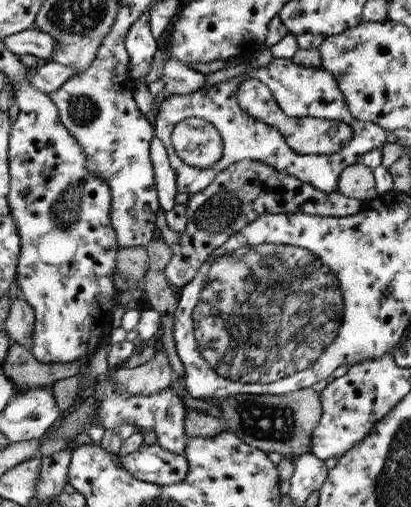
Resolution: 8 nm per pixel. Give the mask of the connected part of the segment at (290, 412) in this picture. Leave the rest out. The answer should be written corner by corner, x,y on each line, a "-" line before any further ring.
311,387
287,394
236,394
203,401
222,408
226,430
238,435
243,442
268,453
279,452
284,457
297,457
310,450
310,436
322,415
320,392

